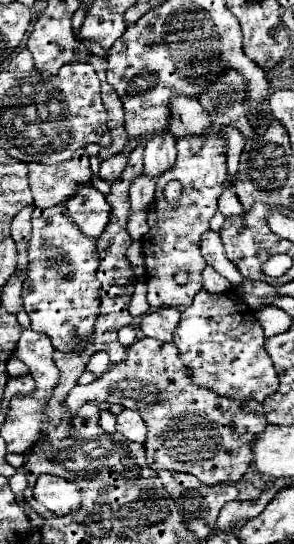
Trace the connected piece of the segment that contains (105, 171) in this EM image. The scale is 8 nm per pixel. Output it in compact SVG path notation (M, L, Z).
M115 154L115 156L111 156L111 158L107 158L107 160L103 160L101 162L101 178L105 180L105 182L109 182L109 184L113 184L117 178L119 178L119 174L121 174L121 170L127 166L127 156L123 156L123 154Z

